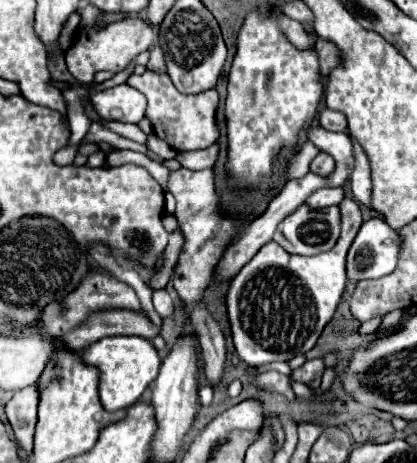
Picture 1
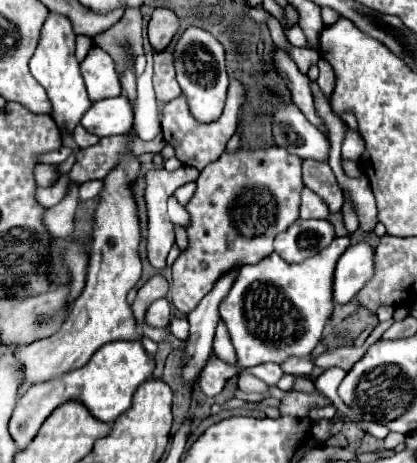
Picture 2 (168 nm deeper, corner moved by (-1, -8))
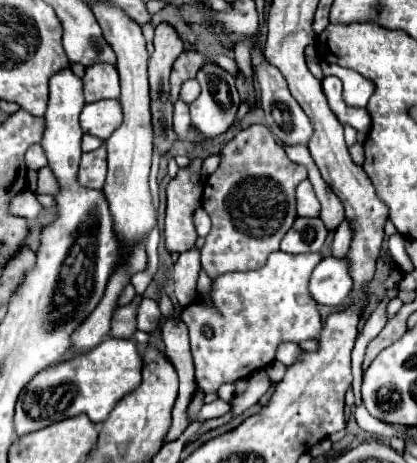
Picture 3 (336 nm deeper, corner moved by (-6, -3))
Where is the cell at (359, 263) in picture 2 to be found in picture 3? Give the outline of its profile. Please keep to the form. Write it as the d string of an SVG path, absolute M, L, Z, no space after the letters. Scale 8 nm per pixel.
M326 257L314 269L310 279L310 293L320 305L344 305L350 299L354 279L350 275L350 261L346 257Z

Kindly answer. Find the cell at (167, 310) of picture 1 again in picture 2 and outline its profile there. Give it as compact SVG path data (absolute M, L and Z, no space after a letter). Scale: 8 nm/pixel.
M165 298L161 300L155 300L149 308L147 308L147 314L145 314L145 322L153 328L165 328L169 324L169 316L171 316L171 310L169 310L169 302Z

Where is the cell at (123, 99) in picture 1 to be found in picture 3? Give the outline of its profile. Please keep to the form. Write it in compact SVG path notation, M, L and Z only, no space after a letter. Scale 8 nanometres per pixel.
M102 99L96 103L88 103L82 109L80 125L84 133L96 135L106 141L118 125L122 125L122 105L116 99Z

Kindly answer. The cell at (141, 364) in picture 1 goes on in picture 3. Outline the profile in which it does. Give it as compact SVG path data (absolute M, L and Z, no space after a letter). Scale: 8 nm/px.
M106 337L90 353L76 355L40 371L18 397L14 417L16 433L22 437L78 413L86 413L94 423L106 421L116 403L140 385L142 365L142 351L134 339Z

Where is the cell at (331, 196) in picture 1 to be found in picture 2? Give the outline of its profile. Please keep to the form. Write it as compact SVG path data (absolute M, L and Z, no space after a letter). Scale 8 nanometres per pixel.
M305 188L301 192L301 218L309 220L309 218L327 218L329 216L329 208L325 206L325 202L311 192L309 188Z

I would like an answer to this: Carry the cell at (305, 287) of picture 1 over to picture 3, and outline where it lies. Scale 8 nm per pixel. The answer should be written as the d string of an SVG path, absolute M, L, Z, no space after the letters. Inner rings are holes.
M276 251L262 269L226 273L214 279L212 305L204 305L198 299L182 311L182 321L190 329L196 383L204 393L216 393L220 385L246 379L254 371L270 365L282 343L300 343L320 335L322 319L318 303L308 291L312 271L320 261L320 253L292 255ZM204 327L212 329L212 337L204 335Z

